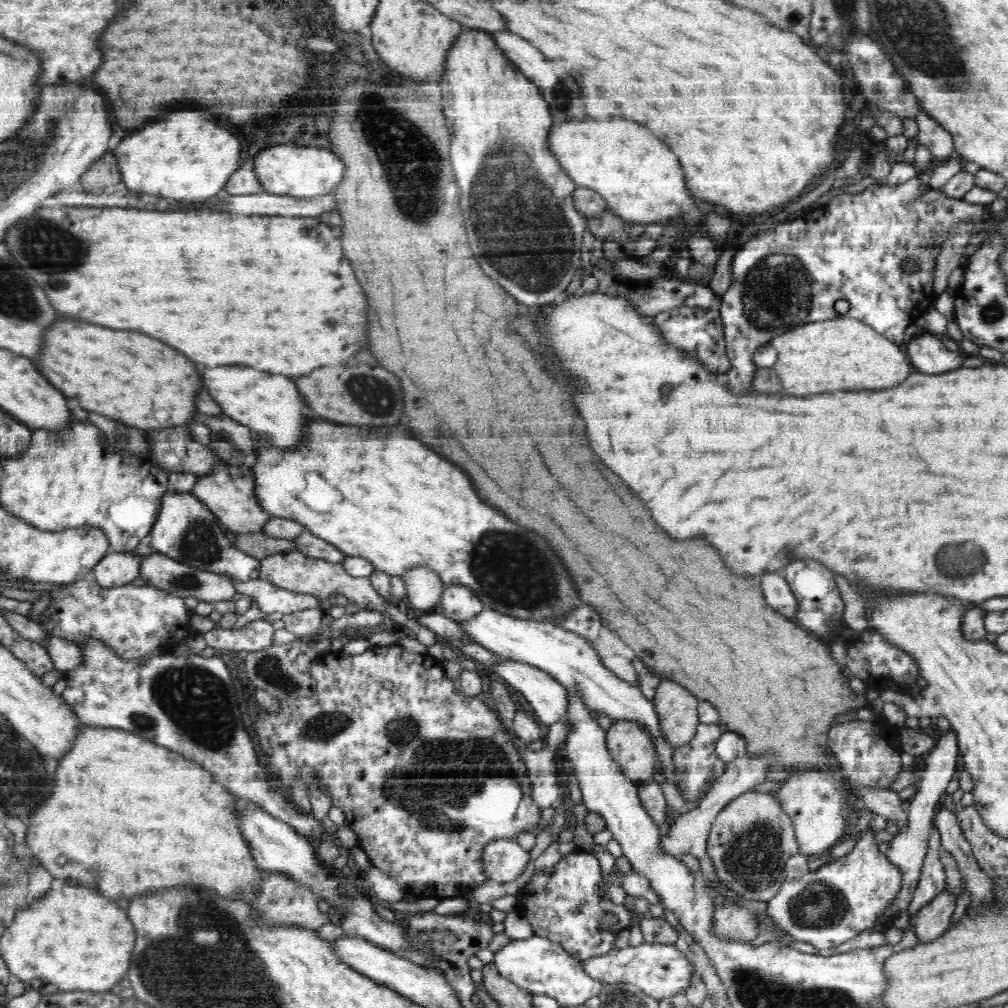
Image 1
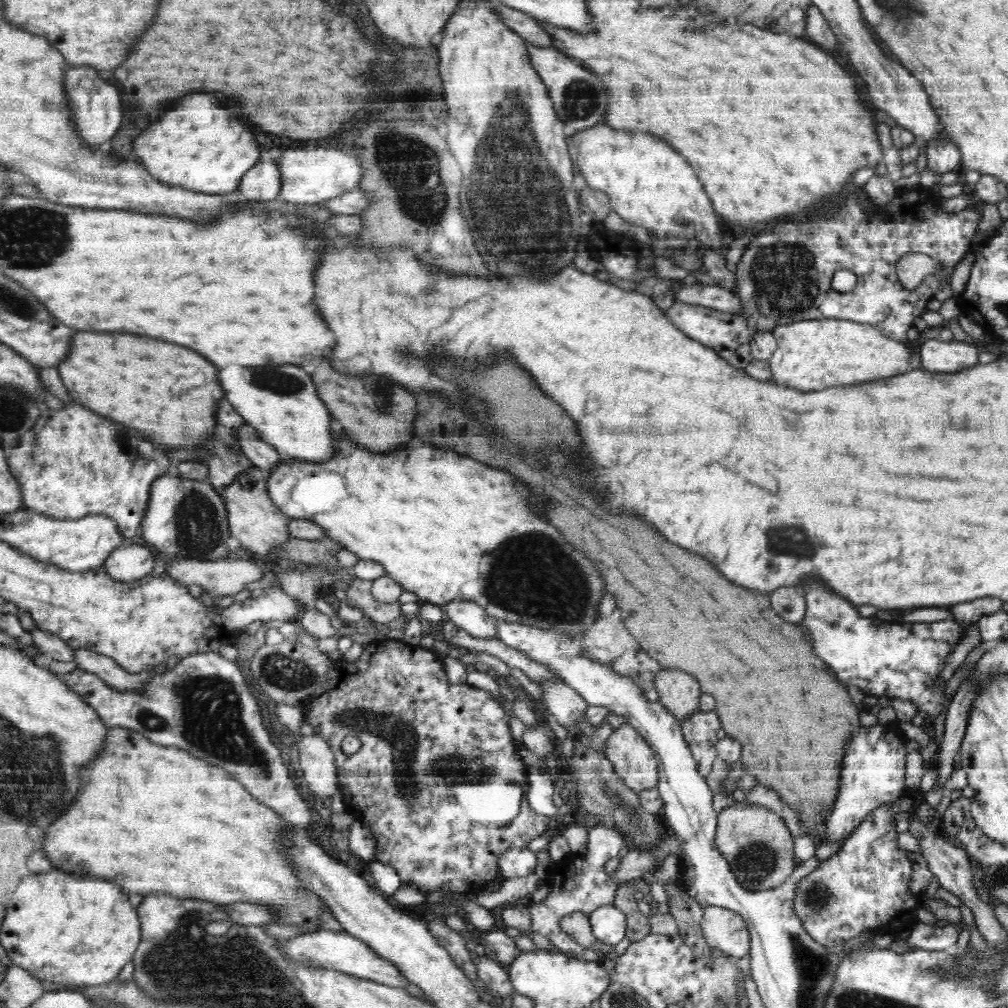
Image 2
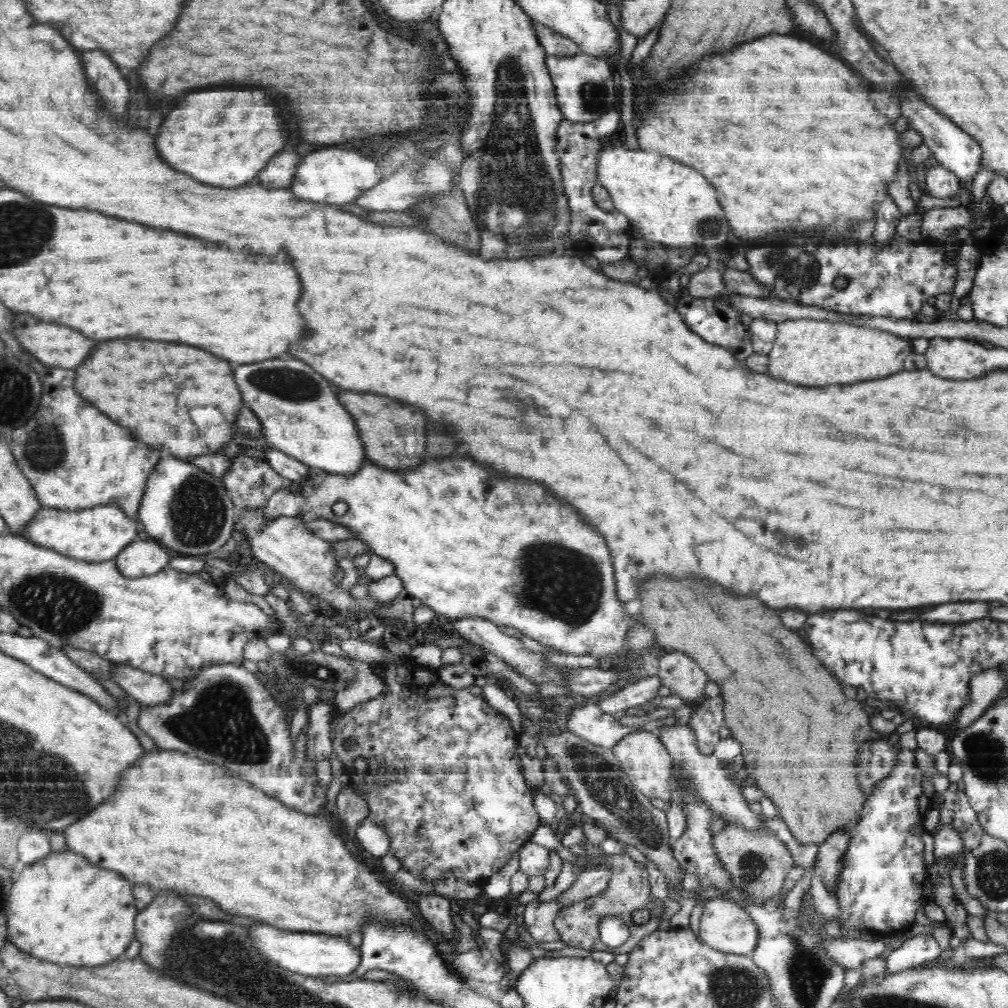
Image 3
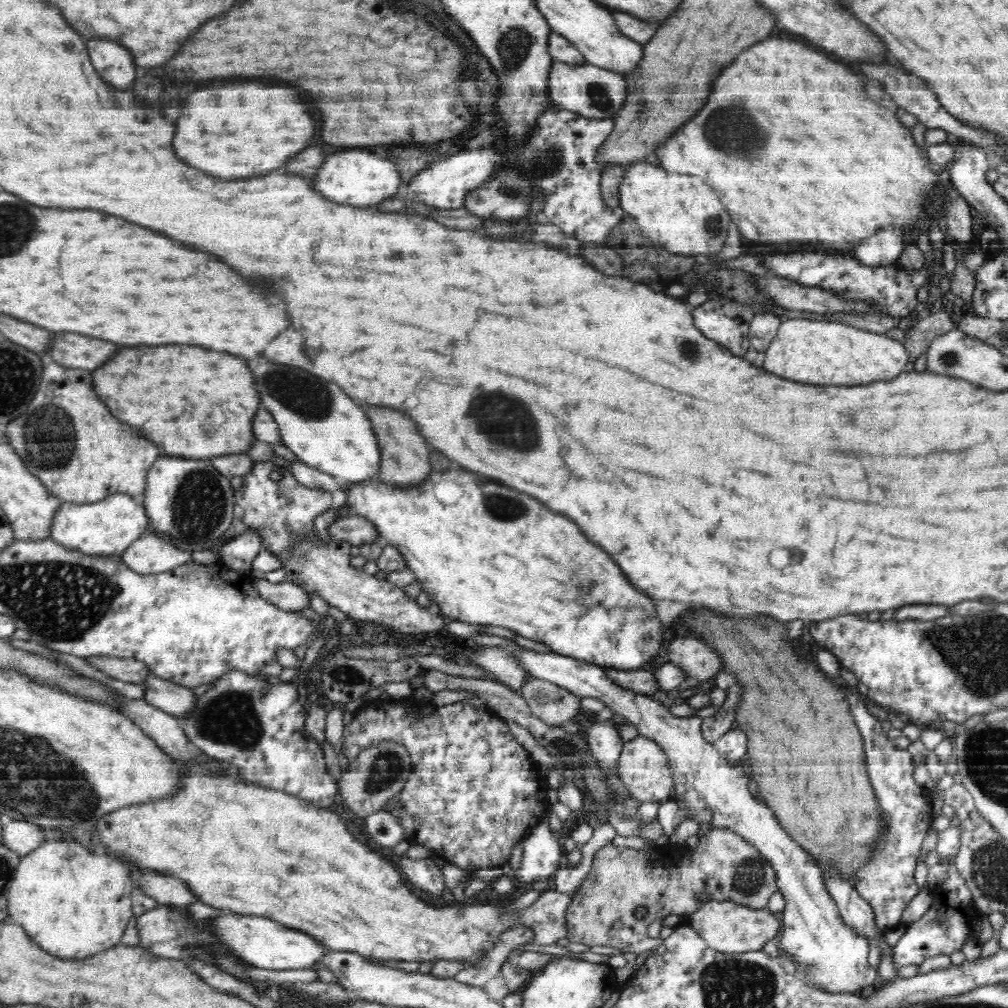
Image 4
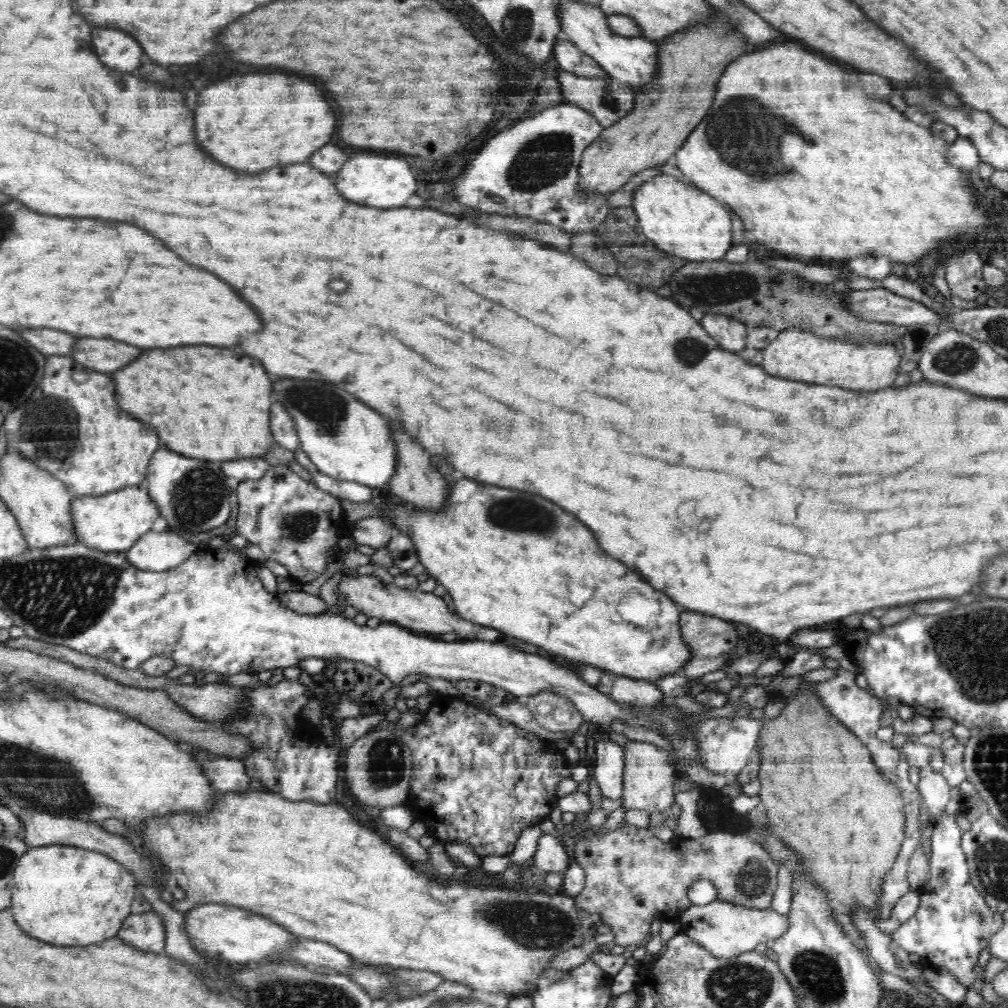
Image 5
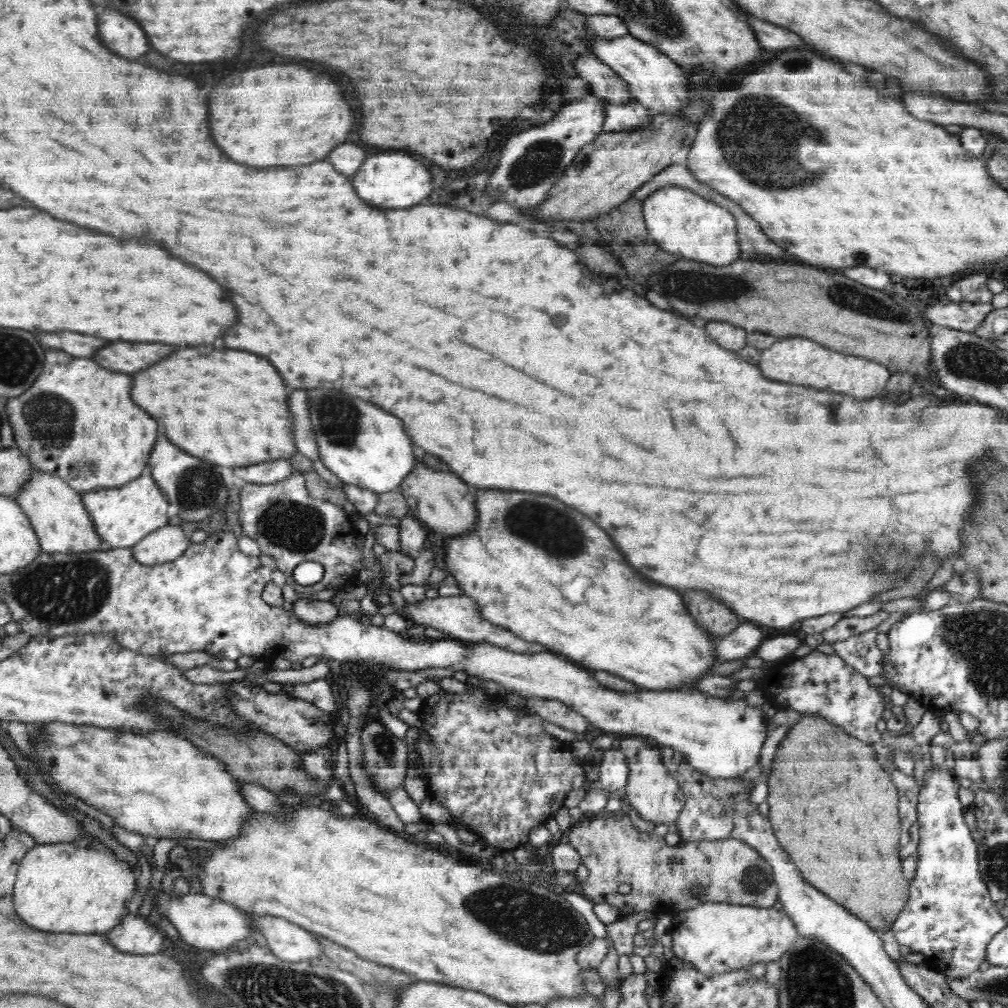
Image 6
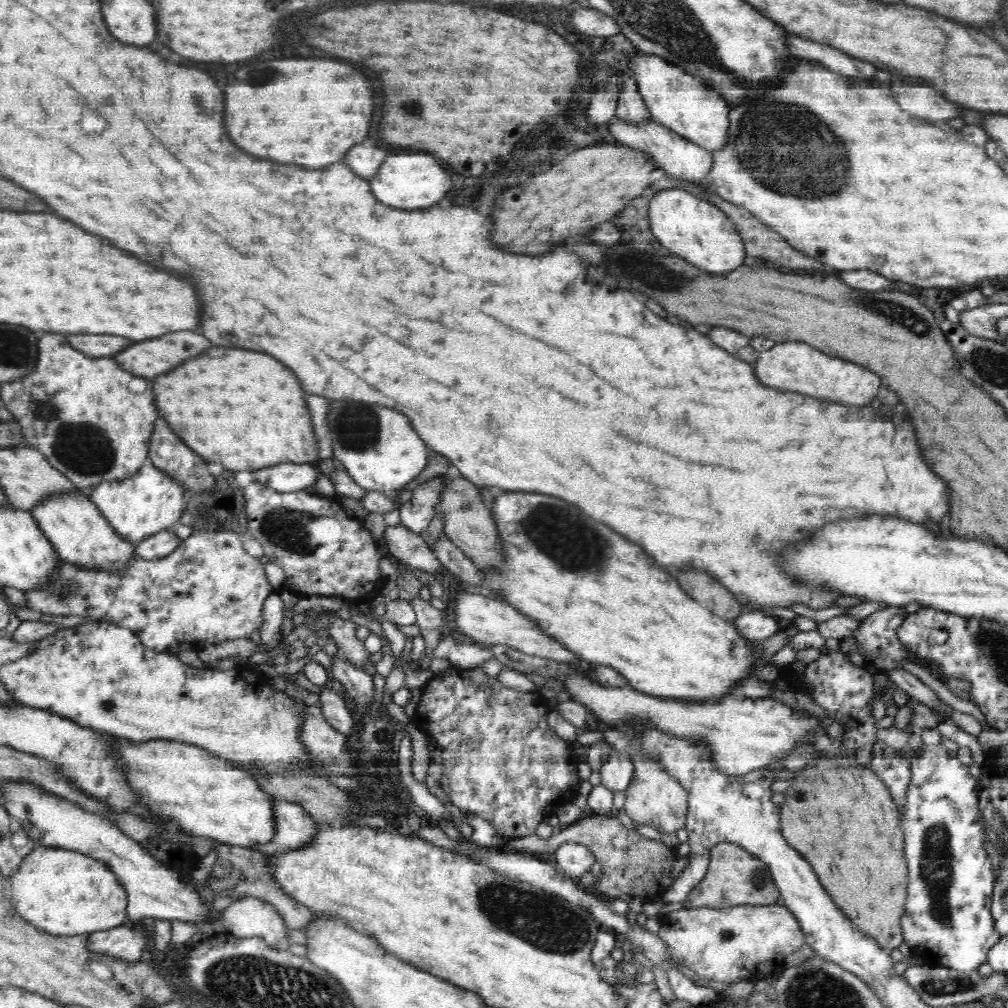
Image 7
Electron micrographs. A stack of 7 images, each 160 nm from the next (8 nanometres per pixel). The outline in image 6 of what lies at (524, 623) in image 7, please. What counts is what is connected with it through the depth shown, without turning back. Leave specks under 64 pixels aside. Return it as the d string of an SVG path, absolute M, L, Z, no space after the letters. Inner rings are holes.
M460 593L456 596L426 598L426 600L422 600L422 604L416 604L415 606L414 604L406 603L406 607L408 607L408 610L403 614L406 621L410 620L416 625L438 629L446 635L450 634L450 638L454 640L458 638L458 642L463 642L464 644L490 644L510 652L527 655L535 655L546 650L540 644L528 642L507 629L492 624L480 613L480 606L476 605L476 601L472 597L468 597L468 594Z

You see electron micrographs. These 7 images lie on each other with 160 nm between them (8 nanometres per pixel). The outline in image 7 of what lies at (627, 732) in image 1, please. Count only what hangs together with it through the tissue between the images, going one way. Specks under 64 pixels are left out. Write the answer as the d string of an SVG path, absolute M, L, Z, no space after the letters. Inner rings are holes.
M603 730L602 741L612 745L612 748L623 751L633 762L632 780L625 790L623 808L626 814L637 824L646 824L656 828L661 833L676 832L685 828L687 821L689 798L684 787L664 770L660 764L648 759L648 755L640 755L636 750L636 737L616 730Z

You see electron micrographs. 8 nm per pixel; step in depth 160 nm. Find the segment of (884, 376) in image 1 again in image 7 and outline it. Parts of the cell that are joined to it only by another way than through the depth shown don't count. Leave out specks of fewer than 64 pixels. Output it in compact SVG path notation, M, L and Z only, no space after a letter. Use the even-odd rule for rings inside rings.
M800 342L776 344L774 348L760 352L754 364L754 372L764 386L800 392L812 398L826 398L840 404L848 404L848 406L870 404L876 398L878 388L882 386L880 376L876 376L874 372L868 372L840 358L830 358L822 352L816 352L814 348L808 348L808 344L800 344Z

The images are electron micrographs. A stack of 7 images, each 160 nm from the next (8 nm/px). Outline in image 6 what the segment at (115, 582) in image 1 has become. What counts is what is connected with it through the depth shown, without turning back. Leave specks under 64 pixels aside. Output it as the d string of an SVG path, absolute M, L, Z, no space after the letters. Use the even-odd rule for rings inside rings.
M166 524L147 534L131 549L135 560L140 564L160 565L177 560L178 556L188 550L191 543L180 526Z

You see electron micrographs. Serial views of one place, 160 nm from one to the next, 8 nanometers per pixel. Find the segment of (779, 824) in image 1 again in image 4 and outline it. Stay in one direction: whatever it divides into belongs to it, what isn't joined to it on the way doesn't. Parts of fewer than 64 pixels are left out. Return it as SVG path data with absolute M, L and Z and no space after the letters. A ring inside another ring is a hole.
M711 828L704 835L700 835L699 840L693 852L686 846L682 846L682 850L676 848L674 844L668 846L667 839L660 841L660 846L654 848L652 852L636 852L612 844L598 850L594 855L592 870L586 875L580 890L573 896L566 911L567 942L580 942L589 947L612 946L619 948L623 953L634 952L637 955L653 950L662 944L662 940L648 936L650 924L670 914L690 915L696 912L703 904L698 901L698 896L702 892L707 896L705 902L732 901L752 909L766 909L770 897L778 890L776 871L768 859L765 859L743 836L738 836L728 828ZM636 908L646 908L650 916L646 920L636 920L634 918Z

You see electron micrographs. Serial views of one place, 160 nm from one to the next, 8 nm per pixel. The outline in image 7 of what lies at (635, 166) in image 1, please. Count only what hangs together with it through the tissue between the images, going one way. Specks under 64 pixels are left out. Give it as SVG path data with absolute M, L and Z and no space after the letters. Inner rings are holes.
M682 188L664 189L657 192L650 198L649 202L649 221L652 234L657 238L658 242L668 248L674 255L678 255L693 264L694 267L700 268L702 271L714 272L714 274L722 274L722 272L730 272L738 266L742 266L745 253L743 237L735 229L733 220L724 212L721 212L716 205L697 197L696 195L685 191Z

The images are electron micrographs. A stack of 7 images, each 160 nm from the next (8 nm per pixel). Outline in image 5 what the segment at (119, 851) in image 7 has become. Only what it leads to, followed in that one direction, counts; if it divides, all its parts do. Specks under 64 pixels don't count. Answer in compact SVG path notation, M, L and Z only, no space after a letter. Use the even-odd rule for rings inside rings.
M204 904L194 906L194 910L186 916L186 933L190 941L194 940L194 946L202 948L208 956L224 958L228 962L260 962L268 956L282 957L284 952L290 950L290 946L296 942L293 935L284 926L257 915L252 911L225 904Z

